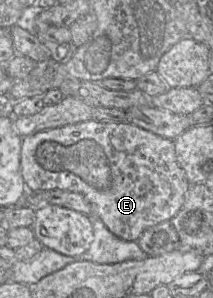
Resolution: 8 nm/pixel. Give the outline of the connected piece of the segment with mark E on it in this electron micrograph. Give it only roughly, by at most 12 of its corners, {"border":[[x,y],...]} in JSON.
{"border":[[91,119],[23,137],[27,192],[137,241],[190,186],[174,140]]}

